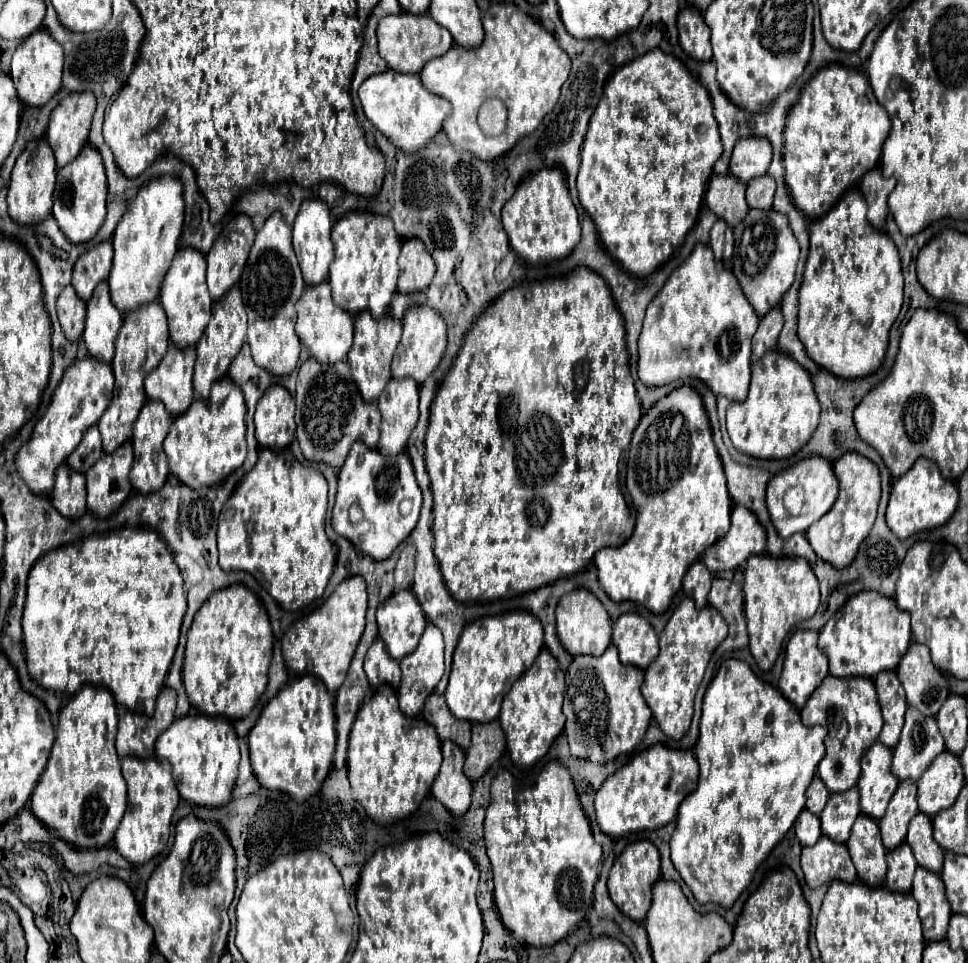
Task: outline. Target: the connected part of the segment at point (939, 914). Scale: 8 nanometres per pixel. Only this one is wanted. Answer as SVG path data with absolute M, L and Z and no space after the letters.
M918 866L912 884L912 896L920 906L920 918L922 918L926 942L944 940L952 910L946 900L944 884L940 876Z

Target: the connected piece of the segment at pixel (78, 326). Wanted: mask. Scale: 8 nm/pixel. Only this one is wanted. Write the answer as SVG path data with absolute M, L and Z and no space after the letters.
M66 286L56 302L58 308L58 320L62 324L62 332L70 342L78 342L84 330L84 318L86 318L86 302L78 298L72 286Z

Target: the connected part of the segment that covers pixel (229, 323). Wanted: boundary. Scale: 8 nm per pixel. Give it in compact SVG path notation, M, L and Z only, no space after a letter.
M234 286L226 298L222 302L216 302L212 306L212 318L210 324L206 326L198 346L196 346L196 368L194 368L194 390L198 394L198 398L206 400L206 396L210 396L210 388L216 380L220 380L222 376L228 374L230 362L234 360L234 356L240 352L244 338L246 338L246 308L242 304L242 296L238 286Z

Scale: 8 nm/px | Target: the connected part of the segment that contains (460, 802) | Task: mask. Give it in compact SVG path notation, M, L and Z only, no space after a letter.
M446 740L442 742L442 754L444 754L444 762L440 774L432 784L432 794L450 812L462 816L466 814L466 808L470 808L470 794L472 794L472 782L462 772L464 750L452 744L450 740Z

